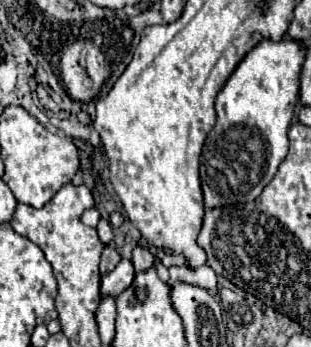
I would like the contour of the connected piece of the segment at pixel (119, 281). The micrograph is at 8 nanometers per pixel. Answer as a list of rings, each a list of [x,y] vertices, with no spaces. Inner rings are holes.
[[[121,260],[111,274],[103,276],[101,294],[119,296],[125,288],[131,286],[131,282],[133,282],[133,264],[131,264],[131,260]]]

